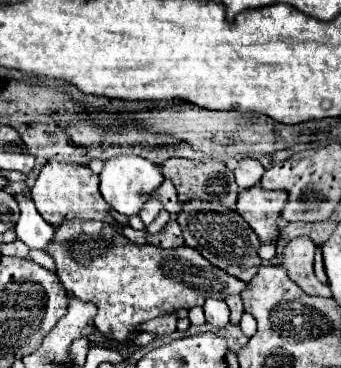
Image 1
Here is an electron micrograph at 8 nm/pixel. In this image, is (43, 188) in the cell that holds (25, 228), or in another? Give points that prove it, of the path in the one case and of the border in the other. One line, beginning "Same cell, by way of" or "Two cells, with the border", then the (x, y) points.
Two cells, with the border (31, 190), (30, 195), (34, 200), (38, 213), (40, 213), (40, 215), (46, 221), (48, 221), (50, 225), (53, 225), (55, 228)

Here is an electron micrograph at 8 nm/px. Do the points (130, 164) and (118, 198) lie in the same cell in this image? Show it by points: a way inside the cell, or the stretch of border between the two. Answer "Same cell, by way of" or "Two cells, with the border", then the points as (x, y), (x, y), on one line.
Same cell, by way of (122, 181)

